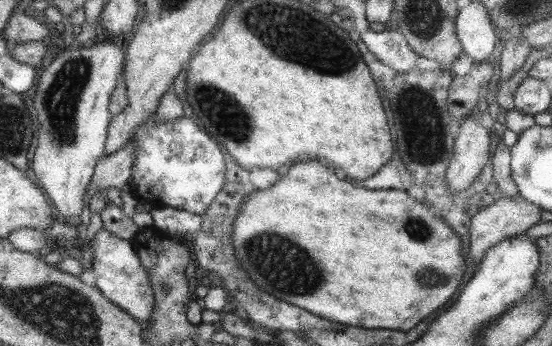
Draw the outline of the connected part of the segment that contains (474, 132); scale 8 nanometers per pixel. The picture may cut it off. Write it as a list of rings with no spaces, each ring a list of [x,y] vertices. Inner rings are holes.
[[[471,113],[456,126],[456,130],[454,155],[445,171],[446,187],[451,192],[471,187],[489,161],[489,130],[481,128]]]

